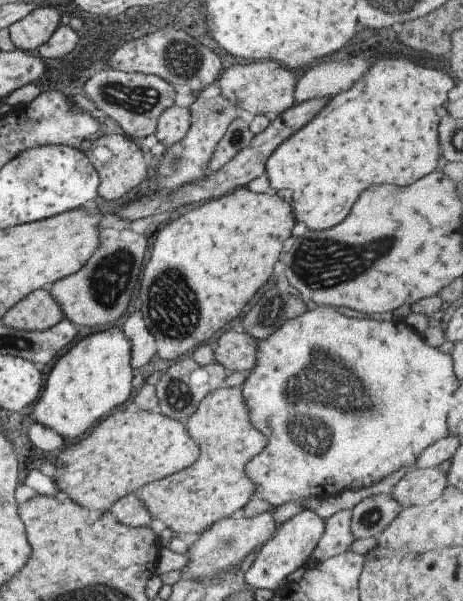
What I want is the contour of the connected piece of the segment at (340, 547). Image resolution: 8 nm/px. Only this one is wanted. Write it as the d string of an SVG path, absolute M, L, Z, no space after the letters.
M350 509L334 512L323 523L322 536L311 552L310 563L320 562L331 556L343 553L354 541L349 533Z

